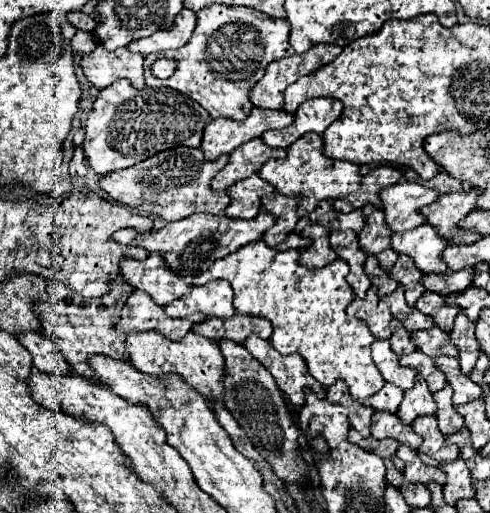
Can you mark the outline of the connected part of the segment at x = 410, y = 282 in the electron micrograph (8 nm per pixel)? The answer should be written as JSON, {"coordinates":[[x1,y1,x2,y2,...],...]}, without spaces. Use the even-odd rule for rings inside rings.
{"coordinates":[[399,255,397,263,389,269,389,275,405,287,405,299,409,305,415,305,415,301,425,293,425,287,421,287,421,271,413,267,413,259,409,255]]}

